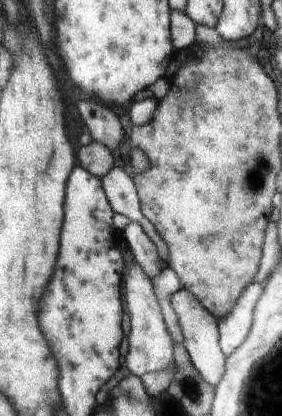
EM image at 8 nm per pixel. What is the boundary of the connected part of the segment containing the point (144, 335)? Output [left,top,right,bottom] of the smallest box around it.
[124,261,173,377]

